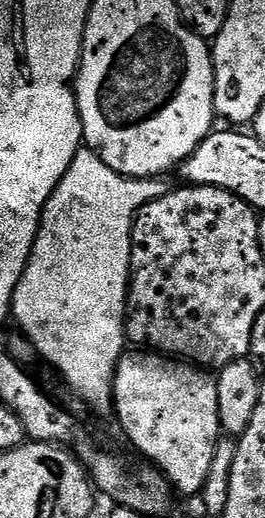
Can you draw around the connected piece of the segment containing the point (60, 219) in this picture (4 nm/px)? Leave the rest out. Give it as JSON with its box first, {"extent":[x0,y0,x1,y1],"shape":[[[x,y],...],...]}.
{"extent":[16,148,171,414],"shape":[[[89,148],[79,150],[78,154],[72,160],[66,175],[62,177],[62,183],[52,192],[48,204],[42,213],[42,223],[38,225],[38,235],[34,241],[34,247],[30,253],[30,263],[26,266],[26,273],[22,275],[22,281],[18,284],[18,295],[16,298],[16,310],[26,318],[42,318],[42,323],[35,328],[32,333],[32,341],[35,351],[42,354],[51,362],[58,366],[60,373],[66,377],[66,382],[95,410],[98,414],[111,413],[112,410],[112,383],[114,380],[114,371],[118,361],[124,357],[122,350],[128,343],[128,295],[130,293],[130,249],[132,248],[132,235],[134,233],[134,217],[143,210],[149,202],[154,202],[170,193],[171,183],[166,183],[161,177],[139,180],[137,178],[126,178],[122,174],[116,173],[100,156],[95,154]]]}

